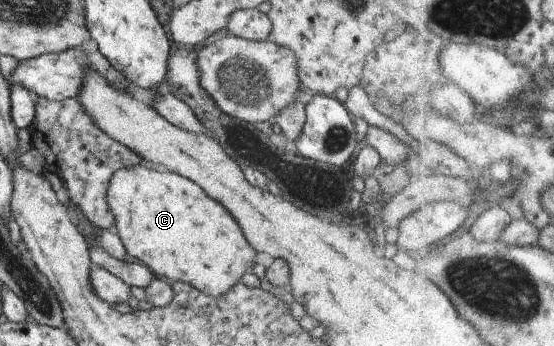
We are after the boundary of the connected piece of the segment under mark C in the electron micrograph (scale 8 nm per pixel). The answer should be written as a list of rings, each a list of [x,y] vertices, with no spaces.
[[[144,162],[134,165],[134,167],[118,169],[118,171],[110,177],[110,183],[108,183],[108,187],[106,187],[106,205],[108,205],[110,213],[114,215],[113,231],[117,233],[118,239],[120,239],[122,247],[124,247],[128,258],[144,264],[153,273],[154,277],[163,278],[170,283],[187,283],[194,289],[201,291],[202,294],[215,298],[220,297],[220,295],[224,295],[227,291],[230,291],[231,287],[234,287],[236,283],[240,282],[244,273],[250,272],[252,267],[254,267],[254,257],[258,253],[254,251],[246,239],[244,239],[244,235],[242,235],[242,231],[240,227],[238,227],[238,223],[232,219],[230,213],[228,211],[224,211],[216,201],[208,199],[208,197],[206,197],[206,193],[198,187],[198,184],[178,174],[169,172],[168,170],[159,169],[157,167],[151,167]]]

